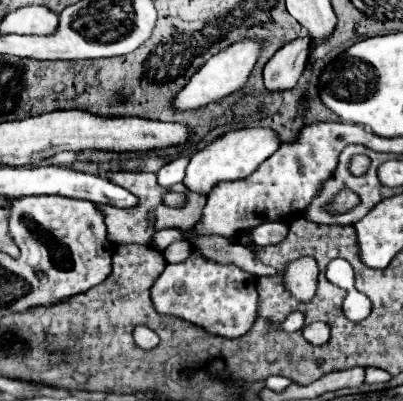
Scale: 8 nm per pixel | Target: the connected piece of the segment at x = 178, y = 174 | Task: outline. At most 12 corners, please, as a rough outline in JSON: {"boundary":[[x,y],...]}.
{"boundary":[[182,156],[158,170],[160,186],[184,180],[190,158]]}

